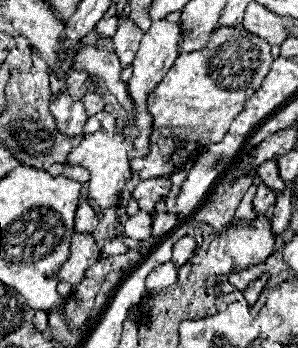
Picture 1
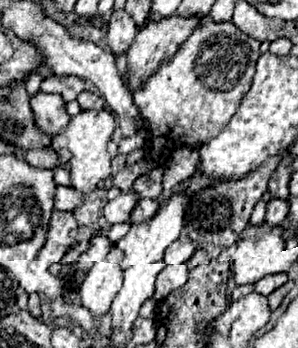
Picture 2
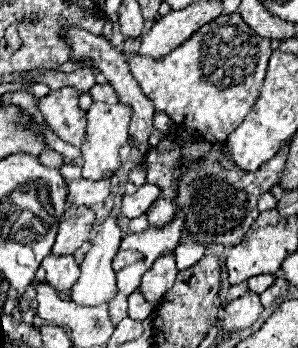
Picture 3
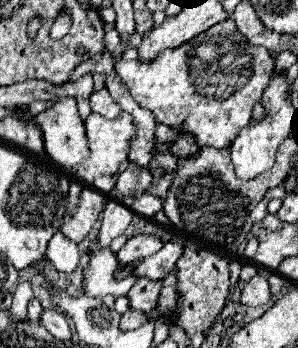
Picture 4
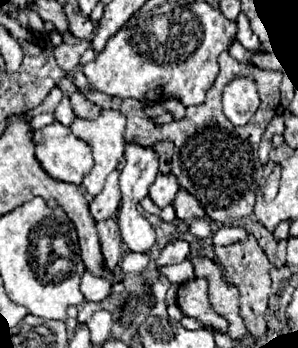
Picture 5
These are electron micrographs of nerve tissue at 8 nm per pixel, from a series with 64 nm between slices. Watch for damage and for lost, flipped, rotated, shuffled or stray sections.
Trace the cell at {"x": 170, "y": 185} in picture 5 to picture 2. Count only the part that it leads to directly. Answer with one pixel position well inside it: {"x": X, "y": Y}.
{"x": 119, "y": 211}

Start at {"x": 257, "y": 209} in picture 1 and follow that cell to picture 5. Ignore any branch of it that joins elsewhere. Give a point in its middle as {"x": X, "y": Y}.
{"x": 297, "y": 135}

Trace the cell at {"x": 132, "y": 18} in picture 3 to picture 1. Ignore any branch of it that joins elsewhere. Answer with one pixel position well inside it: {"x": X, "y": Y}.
{"x": 127, "y": 40}

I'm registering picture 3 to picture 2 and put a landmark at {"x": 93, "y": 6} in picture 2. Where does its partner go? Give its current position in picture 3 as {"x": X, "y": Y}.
{"x": 102, "y": 4}

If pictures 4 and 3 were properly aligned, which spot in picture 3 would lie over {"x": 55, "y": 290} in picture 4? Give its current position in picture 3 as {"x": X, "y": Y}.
{"x": 51, "y": 300}

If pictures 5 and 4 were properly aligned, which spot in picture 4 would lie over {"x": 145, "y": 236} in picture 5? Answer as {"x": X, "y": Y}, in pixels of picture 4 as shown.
{"x": 125, "y": 220}

